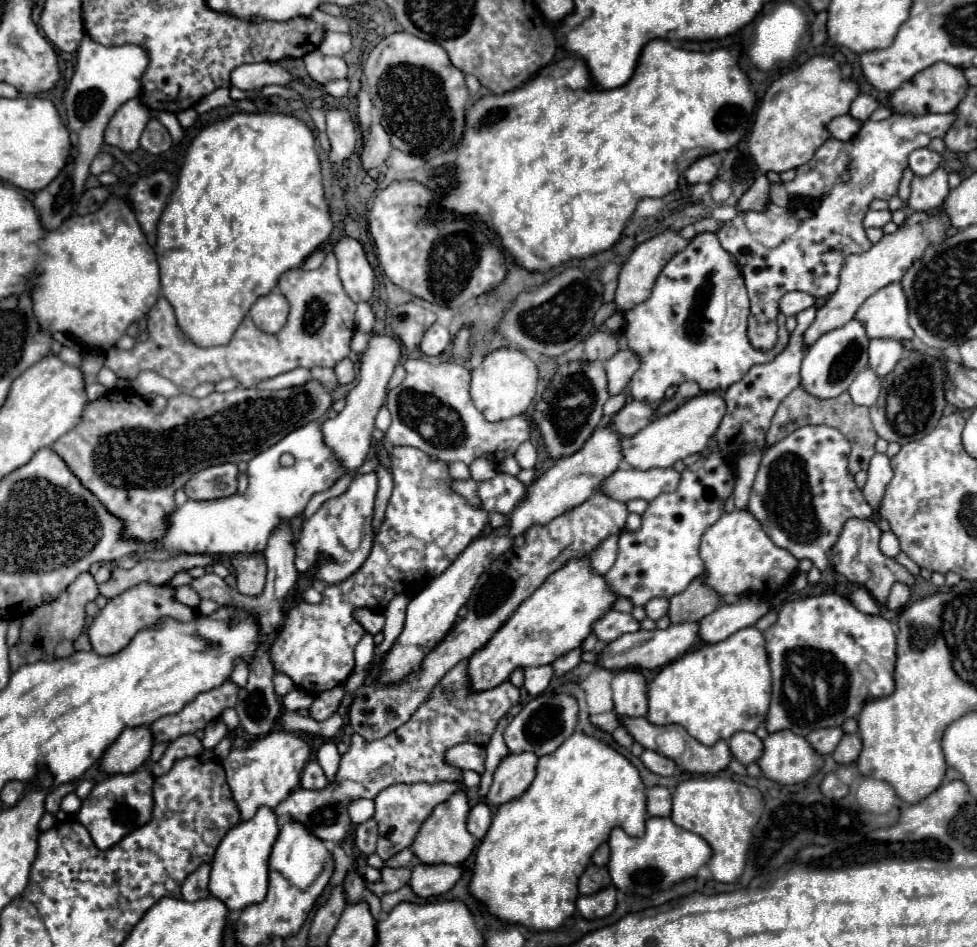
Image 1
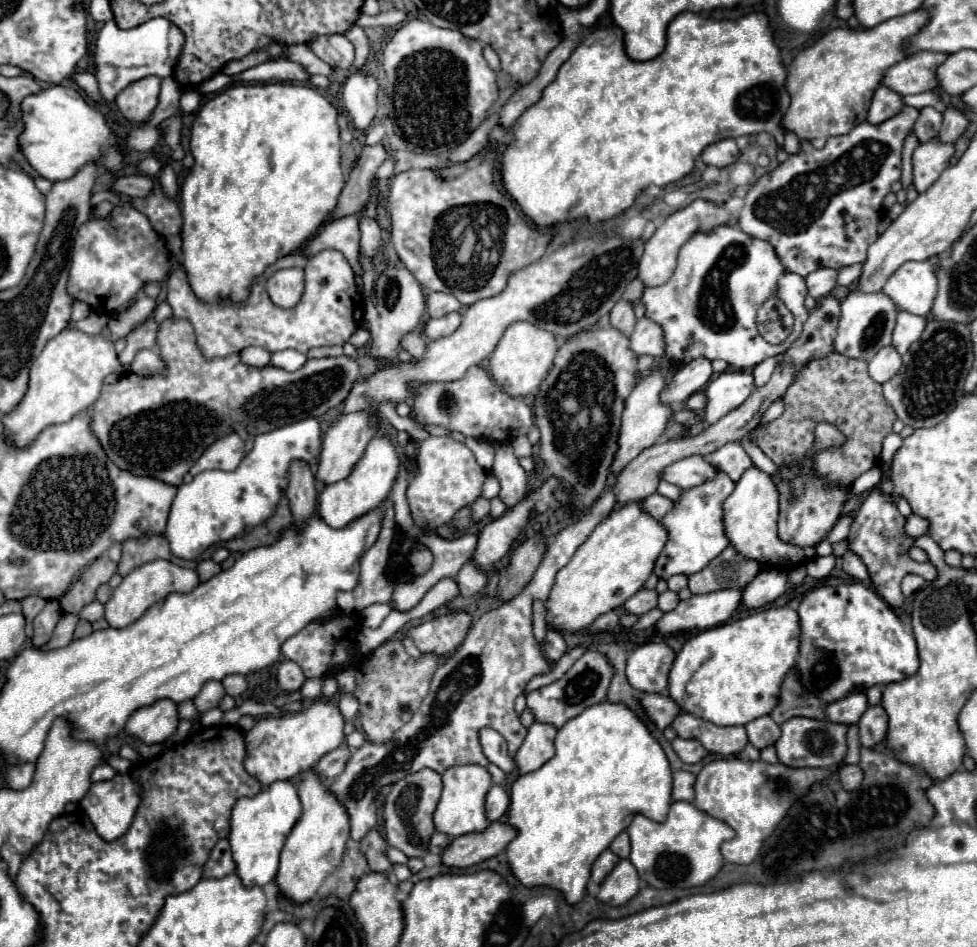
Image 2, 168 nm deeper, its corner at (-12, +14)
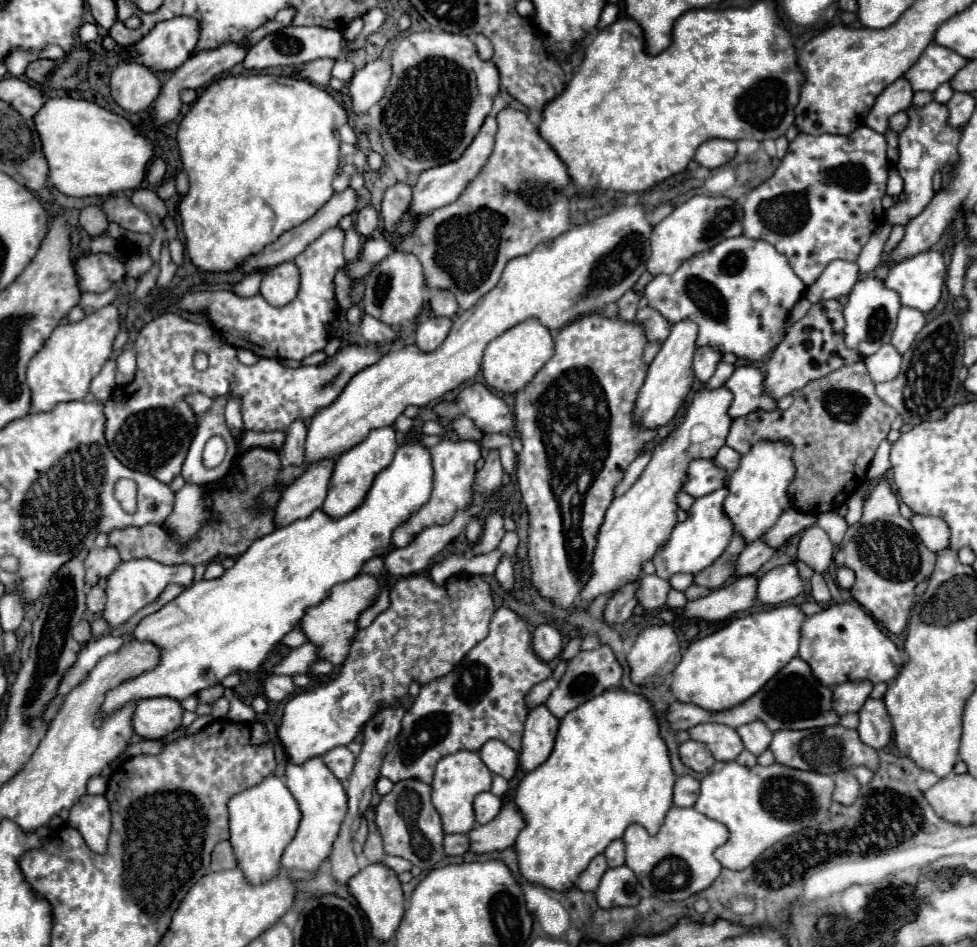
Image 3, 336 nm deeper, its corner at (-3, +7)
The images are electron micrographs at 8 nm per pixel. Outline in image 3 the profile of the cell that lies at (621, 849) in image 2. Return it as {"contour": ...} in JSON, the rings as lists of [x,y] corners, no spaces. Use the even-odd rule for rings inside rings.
{"contour":[[[615,840],[607,846],[605,850],[605,858],[609,862],[609,868],[617,868],[617,866],[623,866],[625,864],[625,844],[623,840]]]}

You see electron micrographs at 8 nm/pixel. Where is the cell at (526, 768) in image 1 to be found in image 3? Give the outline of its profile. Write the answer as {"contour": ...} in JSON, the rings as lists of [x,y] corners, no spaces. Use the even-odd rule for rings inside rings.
{"contour":[[[539,704],[533,710],[529,710],[525,720],[523,746],[519,752],[521,768],[525,772],[535,770],[549,758],[555,744],[557,728],[559,728],[559,718],[555,718],[545,704]]]}

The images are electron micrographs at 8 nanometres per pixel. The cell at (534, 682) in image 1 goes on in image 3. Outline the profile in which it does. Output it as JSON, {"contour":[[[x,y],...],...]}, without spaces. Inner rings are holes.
{"contour":[[[539,624],[533,630],[531,646],[533,646],[533,652],[537,654],[537,658],[541,658],[543,662],[551,662],[551,660],[555,660],[561,654],[563,638],[553,626]]]}

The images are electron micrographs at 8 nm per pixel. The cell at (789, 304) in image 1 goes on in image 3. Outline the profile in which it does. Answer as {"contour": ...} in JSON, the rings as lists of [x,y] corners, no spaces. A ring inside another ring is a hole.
{"contour":[[[833,260],[823,270],[823,274],[819,276],[819,280],[815,284],[807,286],[805,298],[809,298],[815,304],[819,300],[847,296],[851,292],[851,288],[855,286],[855,282],[859,280],[859,276],[861,276],[861,272],[859,272],[857,262]]]}

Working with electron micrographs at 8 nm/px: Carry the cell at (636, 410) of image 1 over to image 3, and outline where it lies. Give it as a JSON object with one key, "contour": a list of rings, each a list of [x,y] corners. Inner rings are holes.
{"contour":[[[701,346],[701,348],[697,350],[695,358],[693,358],[693,372],[695,372],[695,378],[705,384],[705,382],[713,376],[717,364],[721,362],[721,356],[723,356],[723,354],[717,352],[717,350],[713,350],[711,346]]]}

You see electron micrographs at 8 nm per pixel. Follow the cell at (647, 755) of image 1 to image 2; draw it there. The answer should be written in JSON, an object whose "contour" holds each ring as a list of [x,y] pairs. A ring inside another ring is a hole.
{"contour":[[[676,737],[672,741],[672,749],[678,753],[678,757],[684,763],[698,763],[706,755],[704,747],[696,739],[680,739],[680,737]]]}

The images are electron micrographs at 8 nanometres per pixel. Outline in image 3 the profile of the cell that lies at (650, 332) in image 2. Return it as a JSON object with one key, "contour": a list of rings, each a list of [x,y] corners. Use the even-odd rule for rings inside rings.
{"contour":[[[641,308],[639,312],[637,312],[637,318],[635,318],[635,322],[639,322],[639,324],[643,324],[647,330],[645,330],[645,334],[647,334],[647,340],[649,342],[663,342],[667,336],[669,336],[669,320],[665,320],[655,308]]]}

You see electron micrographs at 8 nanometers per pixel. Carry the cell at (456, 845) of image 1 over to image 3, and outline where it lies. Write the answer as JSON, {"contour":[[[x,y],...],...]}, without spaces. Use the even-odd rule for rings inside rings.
{"contour":[[[459,750],[459,752],[439,760],[431,786],[433,786],[433,804],[435,804],[437,812],[441,814],[445,834],[455,834],[455,832],[463,834],[463,832],[469,832],[473,828],[473,824],[475,824],[473,798],[479,792],[489,790],[491,782],[493,782],[491,770],[483,764],[483,760],[479,758],[477,752]]]}

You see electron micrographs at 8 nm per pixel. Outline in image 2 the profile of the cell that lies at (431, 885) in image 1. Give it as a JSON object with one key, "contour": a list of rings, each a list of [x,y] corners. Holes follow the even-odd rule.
{"contour":[[[500,821],[490,823],[482,833],[468,833],[452,839],[452,843],[442,851],[442,865],[454,869],[466,869],[482,863],[506,849],[514,839],[516,831]]]}

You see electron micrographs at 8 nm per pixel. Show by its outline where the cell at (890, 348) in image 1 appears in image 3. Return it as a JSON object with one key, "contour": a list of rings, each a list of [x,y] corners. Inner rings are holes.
{"contour":[[[907,306],[901,308],[897,328],[895,328],[893,338],[891,338],[891,344],[895,344],[897,352],[903,354],[913,344],[915,336],[921,332],[923,324],[925,324],[925,314],[923,312],[915,310],[915,308],[907,308]]]}

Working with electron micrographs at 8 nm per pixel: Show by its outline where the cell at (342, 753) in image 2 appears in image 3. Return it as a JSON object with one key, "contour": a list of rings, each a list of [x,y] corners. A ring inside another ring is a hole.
{"contour":[[[337,746],[337,748],[333,748],[331,752],[327,752],[327,754],[323,756],[323,760],[325,760],[325,764],[331,768],[331,772],[333,772],[341,782],[345,782],[345,780],[349,778],[349,774],[351,774],[353,766],[355,766],[357,756],[355,756],[347,746]]]}

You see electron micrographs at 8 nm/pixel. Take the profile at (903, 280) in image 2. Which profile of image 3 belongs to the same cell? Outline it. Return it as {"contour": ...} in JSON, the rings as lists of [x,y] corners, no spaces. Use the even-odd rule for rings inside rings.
{"contour":[[[925,250],[895,264],[885,278],[887,288],[899,292],[901,304],[929,312],[937,306],[945,284],[945,262],[937,250]]]}

